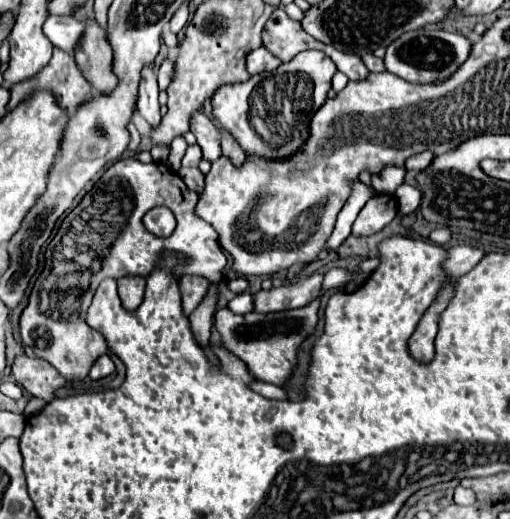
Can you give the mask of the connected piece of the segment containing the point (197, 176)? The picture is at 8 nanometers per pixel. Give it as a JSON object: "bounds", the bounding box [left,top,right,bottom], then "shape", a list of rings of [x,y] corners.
{"bounds":[178,168,204,194],"shape":[[[182,168],[178,174],[186,182],[186,186],[192,188],[196,194],[204,192],[204,174],[198,168]]]}

